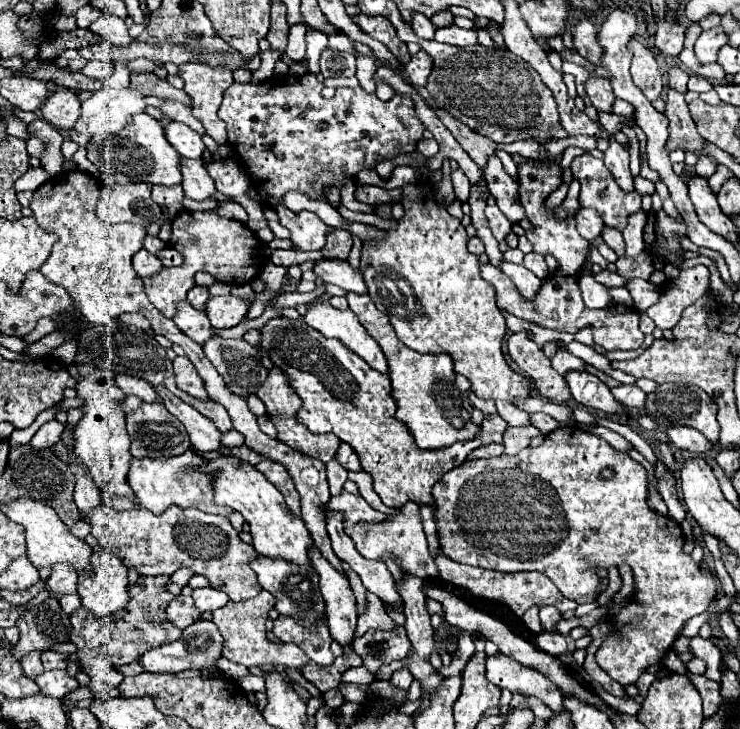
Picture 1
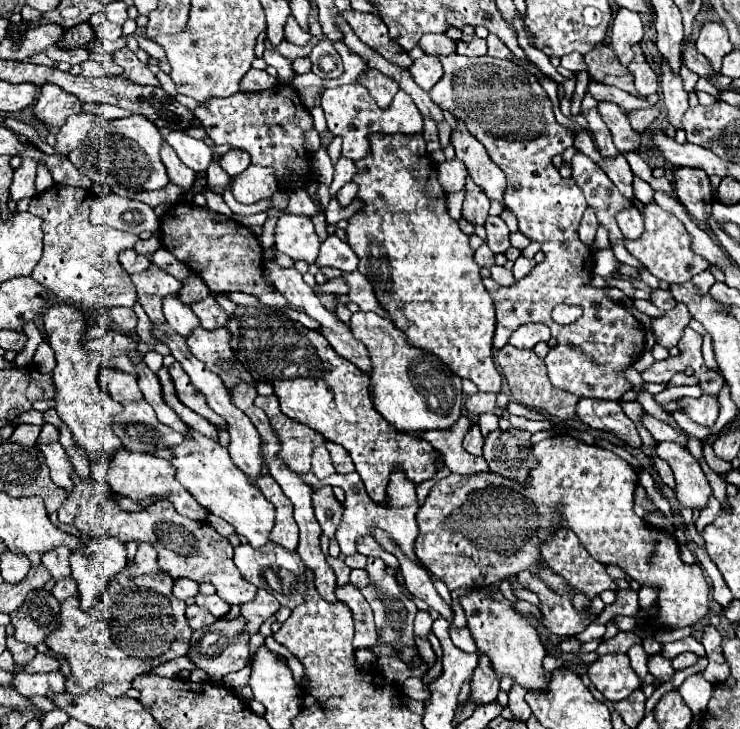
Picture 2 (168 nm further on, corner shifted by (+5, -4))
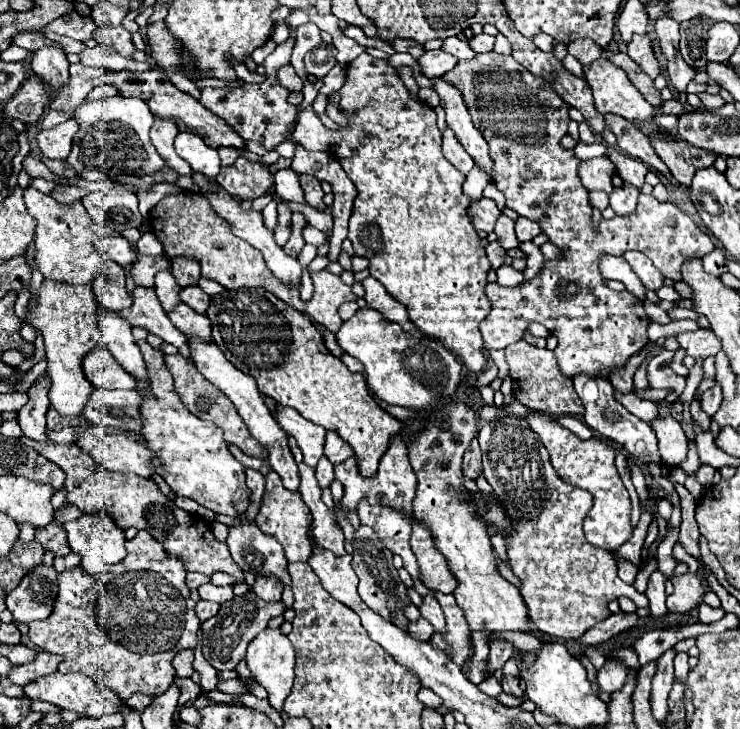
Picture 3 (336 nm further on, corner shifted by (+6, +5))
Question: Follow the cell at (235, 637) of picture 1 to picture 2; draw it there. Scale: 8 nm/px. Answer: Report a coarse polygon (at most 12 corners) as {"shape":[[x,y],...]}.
{"shape":[[266,589],[256,599],[240,605],[248,619],[246,631],[258,633],[260,625],[280,609],[280,603]]}

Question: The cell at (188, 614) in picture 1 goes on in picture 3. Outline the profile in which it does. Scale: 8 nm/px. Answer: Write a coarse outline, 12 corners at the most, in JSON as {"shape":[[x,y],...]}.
{"shape":[[199,600],[195,612],[201,622],[215,616],[217,602]]}

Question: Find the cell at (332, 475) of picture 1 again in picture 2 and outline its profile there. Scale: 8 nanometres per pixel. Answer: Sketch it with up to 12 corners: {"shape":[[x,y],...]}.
{"shape":[[324,445],[312,451],[312,473],[320,481],[334,473]]}

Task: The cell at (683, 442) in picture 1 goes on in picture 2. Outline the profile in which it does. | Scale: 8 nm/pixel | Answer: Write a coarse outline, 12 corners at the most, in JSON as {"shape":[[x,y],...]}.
{"shape":[[648,413],[642,425],[660,441],[676,441],[686,447],[686,435]]}

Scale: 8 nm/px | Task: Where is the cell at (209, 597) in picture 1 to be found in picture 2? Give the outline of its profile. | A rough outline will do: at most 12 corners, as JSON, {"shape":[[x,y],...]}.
{"shape":[[196,595],[196,605],[224,617],[230,605],[218,595]]}

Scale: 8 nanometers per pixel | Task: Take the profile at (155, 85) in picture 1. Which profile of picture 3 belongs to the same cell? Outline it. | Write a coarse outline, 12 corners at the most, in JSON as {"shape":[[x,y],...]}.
{"shape":[[123,26],[97,28],[93,38],[133,58],[135,44]]}

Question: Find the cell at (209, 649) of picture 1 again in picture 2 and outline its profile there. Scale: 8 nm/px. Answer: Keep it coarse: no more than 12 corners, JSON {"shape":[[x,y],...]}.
{"shape":[[244,617],[194,631],[188,657],[214,679],[250,663]]}

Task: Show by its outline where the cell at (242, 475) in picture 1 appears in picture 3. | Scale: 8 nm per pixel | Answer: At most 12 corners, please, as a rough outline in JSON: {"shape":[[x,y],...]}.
{"shape":[[137,342],[143,438],[179,496],[239,518],[245,466],[185,410],[163,354]]}

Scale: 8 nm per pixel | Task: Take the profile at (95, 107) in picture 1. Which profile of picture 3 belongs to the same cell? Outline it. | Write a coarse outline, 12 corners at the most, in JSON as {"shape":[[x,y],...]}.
{"shape":[[75,118],[37,136],[45,158],[67,158],[79,124]]}

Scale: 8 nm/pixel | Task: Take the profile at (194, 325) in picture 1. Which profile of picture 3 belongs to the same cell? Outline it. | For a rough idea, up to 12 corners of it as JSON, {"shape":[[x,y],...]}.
{"shape":[[169,272],[155,276],[155,292],[165,312],[181,302],[181,286]]}

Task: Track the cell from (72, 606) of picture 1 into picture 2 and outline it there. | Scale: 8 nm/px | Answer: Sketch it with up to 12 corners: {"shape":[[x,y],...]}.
{"shape":[[56,581],[52,593],[62,603],[70,595],[78,595],[76,581]]}

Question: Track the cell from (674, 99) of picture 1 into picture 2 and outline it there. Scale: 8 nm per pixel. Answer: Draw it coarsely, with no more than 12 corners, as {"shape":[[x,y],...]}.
{"shape":[[662,59],[660,87],[668,121],[678,129],[688,109],[680,75]]}

